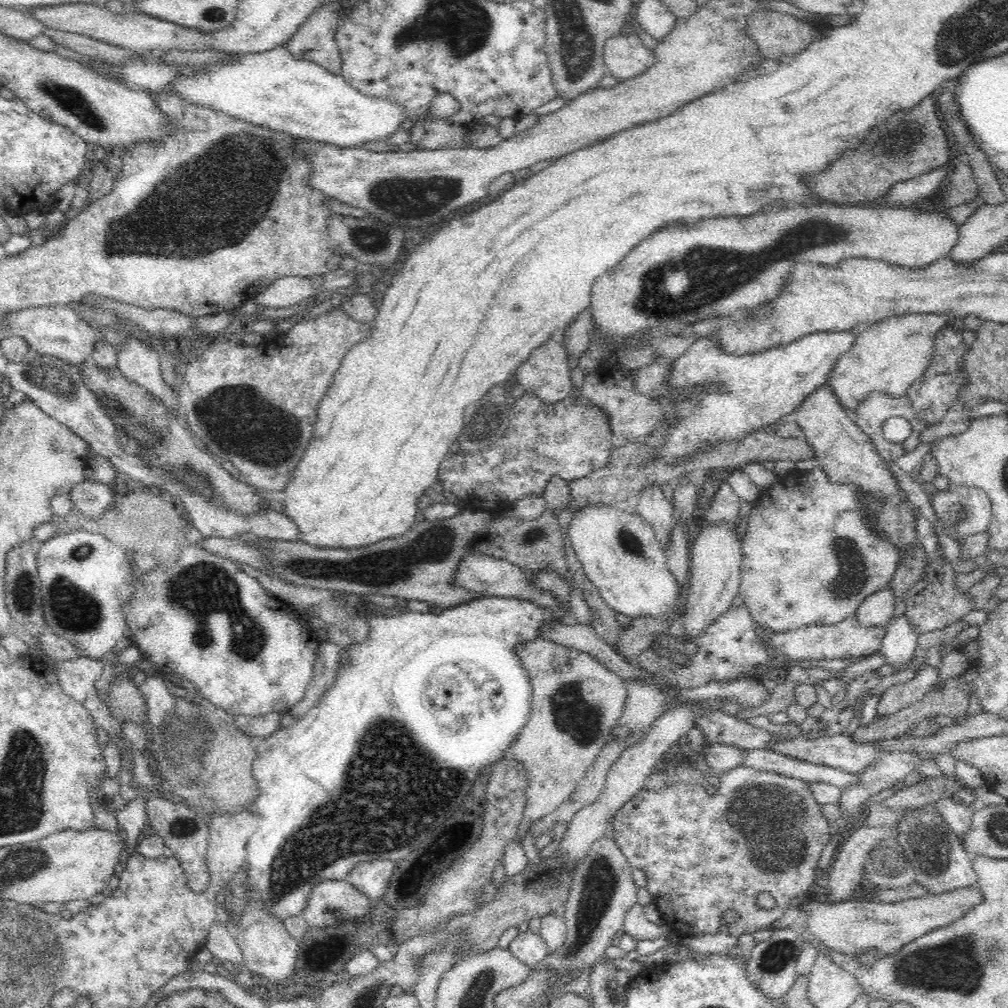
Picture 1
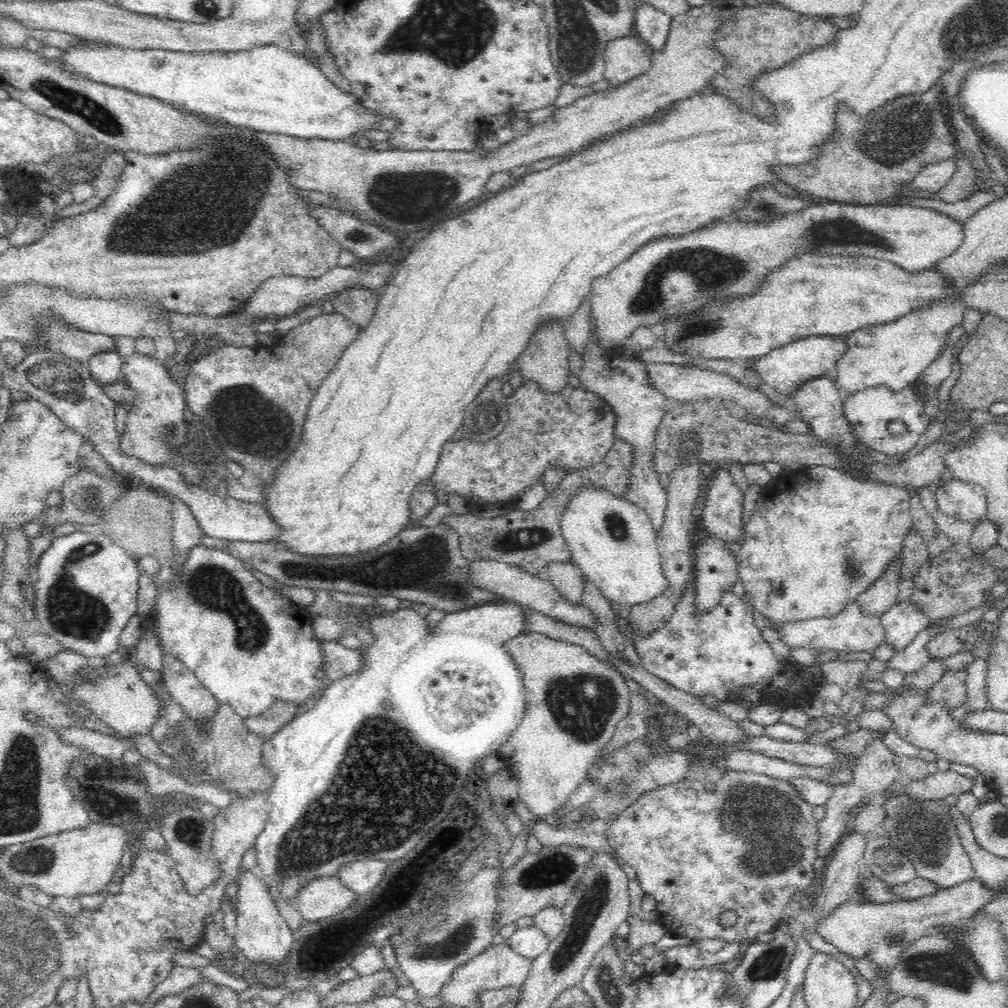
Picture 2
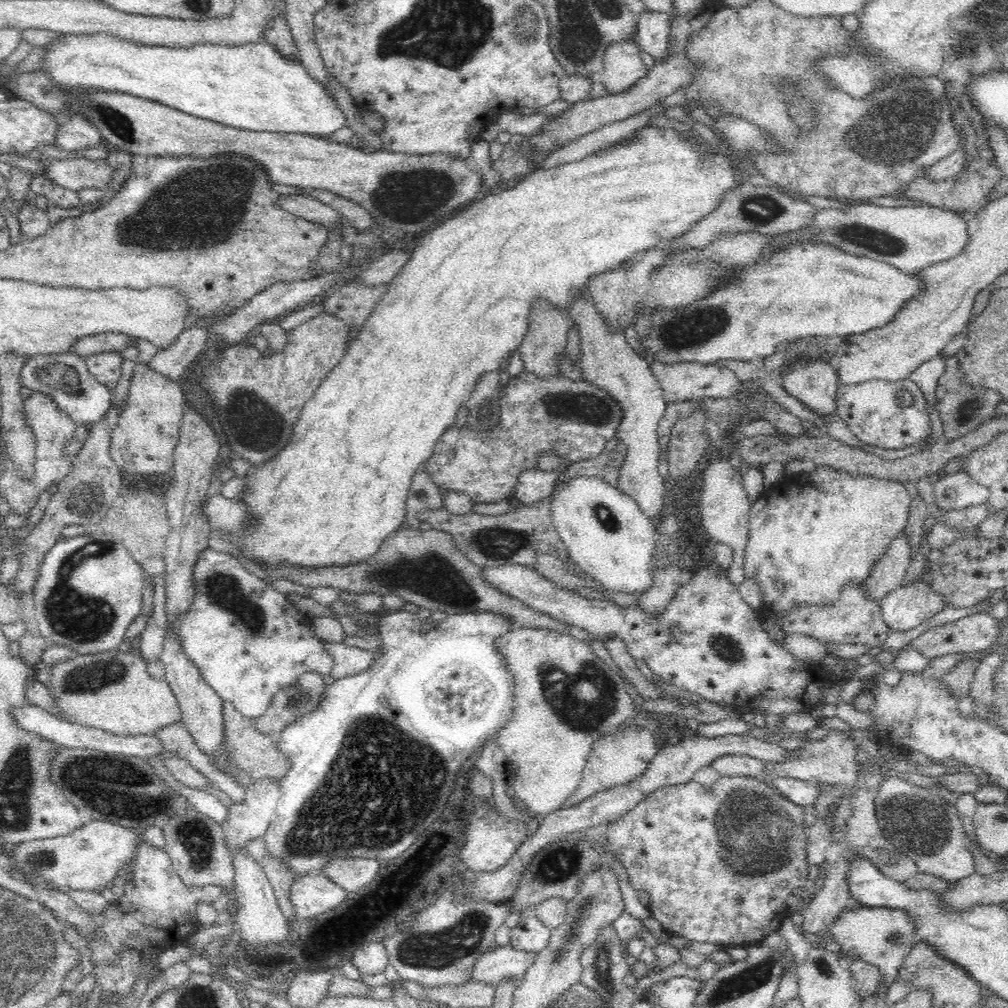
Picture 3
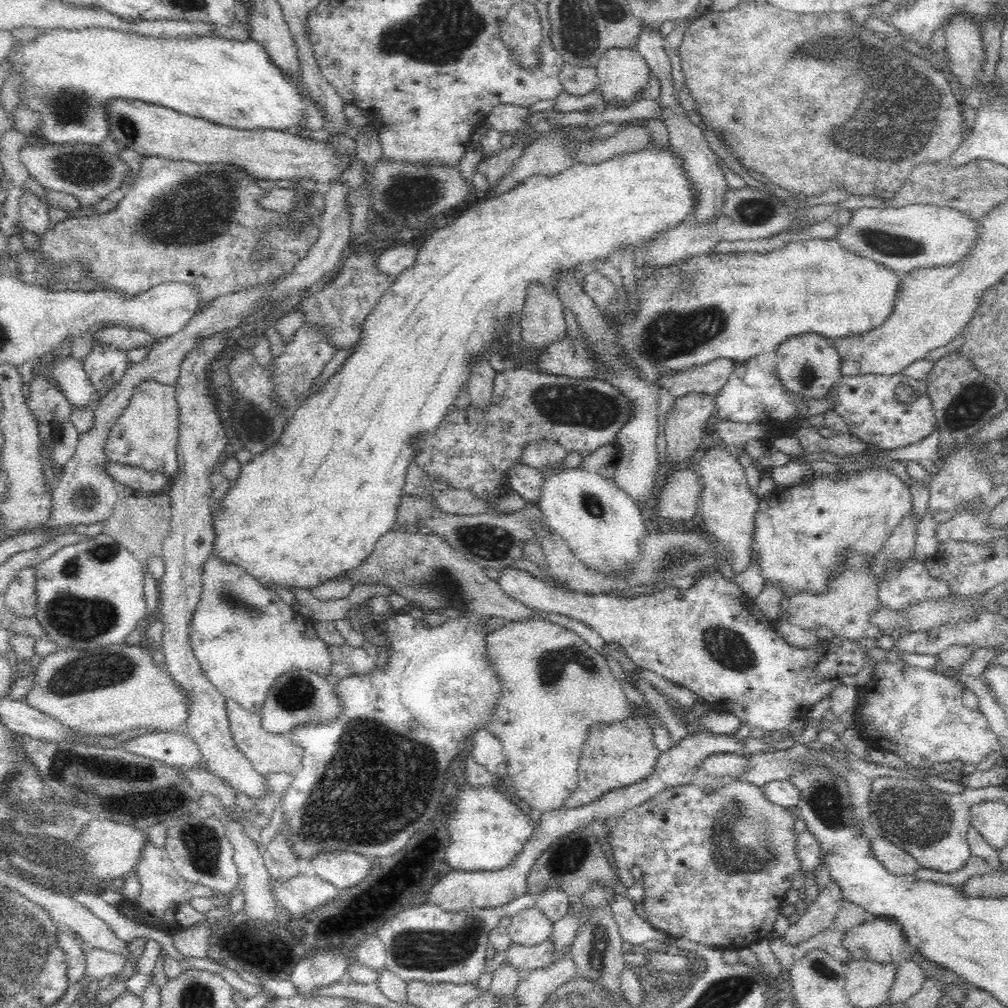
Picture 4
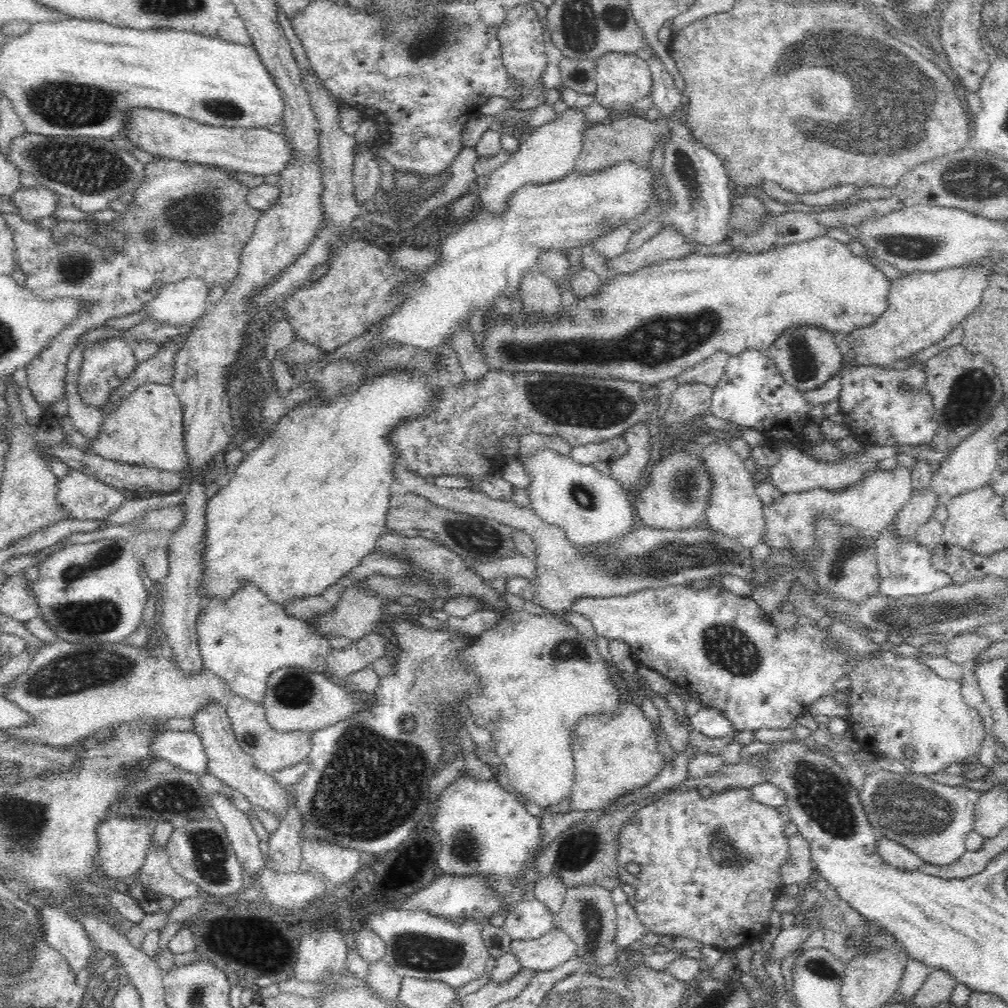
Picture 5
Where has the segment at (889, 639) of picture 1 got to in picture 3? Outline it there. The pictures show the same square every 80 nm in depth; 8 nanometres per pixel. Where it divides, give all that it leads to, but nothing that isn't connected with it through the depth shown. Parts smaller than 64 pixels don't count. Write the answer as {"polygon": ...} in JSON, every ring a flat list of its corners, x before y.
{"polygon":[[916,578,908,587,900,587,880,602,883,622,892,632,910,631,937,612,943,610,946,601,940,593,934,593,928,582]]}

